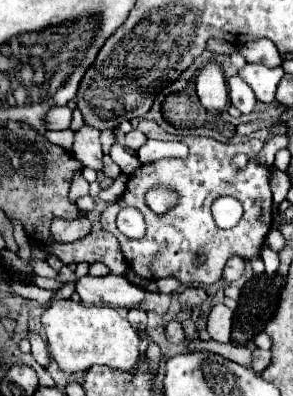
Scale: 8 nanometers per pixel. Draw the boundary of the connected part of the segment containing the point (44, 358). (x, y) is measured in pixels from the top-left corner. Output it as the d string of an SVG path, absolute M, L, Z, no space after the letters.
M30 332L28 340L32 344L32 356L40 366L48 366L48 344L40 338L40 334Z

